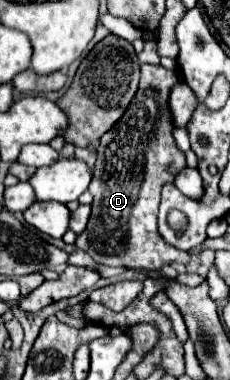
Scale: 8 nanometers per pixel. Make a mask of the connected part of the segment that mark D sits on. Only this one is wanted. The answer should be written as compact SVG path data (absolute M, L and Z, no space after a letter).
M142 64L140 66L140 86L136 96L132 98L128 110L124 116L100 138L98 144L98 158L94 168L94 178L88 186L88 190L94 196L92 202L92 214L88 220L86 230L76 238L76 246L86 250L90 258L96 264L102 266L124 266L124 268L142 268L142 270L160 270L168 266L170 262L188 264L190 254L182 252L170 244L166 244L156 226L158 216L158 204L160 204L160 188L166 182L172 182L178 170L186 166L184 152L178 150L174 138L172 138L172 116L168 110L168 92L178 82L178 74L174 70L166 70L162 66L154 64Z

